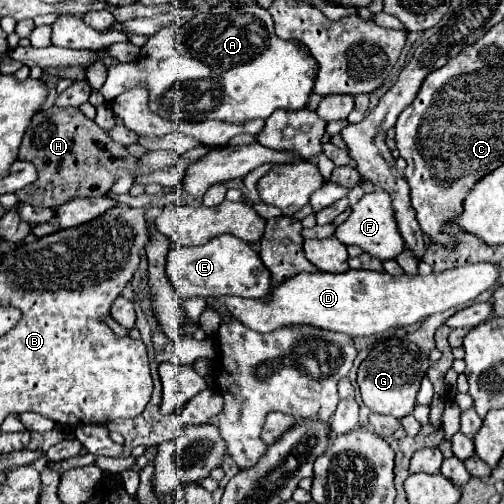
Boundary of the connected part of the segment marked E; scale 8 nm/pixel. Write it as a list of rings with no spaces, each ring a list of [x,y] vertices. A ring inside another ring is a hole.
[[[220,234],[208,240],[204,246],[172,246],[166,258],[166,272],[168,278],[180,298],[216,298],[216,296],[242,296],[242,298],[266,298],[272,288],[270,272],[260,262],[258,252],[240,238],[230,234]],[[260,268],[260,272],[258,272]]]

